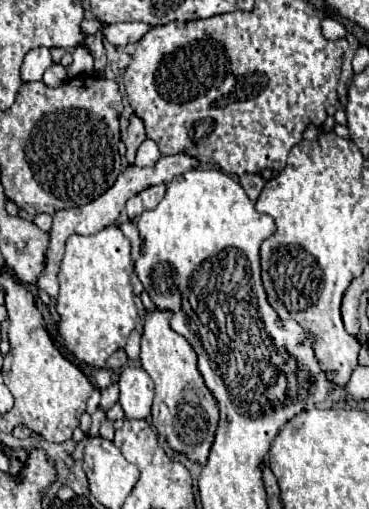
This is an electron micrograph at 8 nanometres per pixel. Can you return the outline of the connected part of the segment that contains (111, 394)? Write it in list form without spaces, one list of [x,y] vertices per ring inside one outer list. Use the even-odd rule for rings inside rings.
[[[111,384],[109,388],[105,388],[101,392],[101,410],[107,412],[117,400],[119,400],[119,386],[117,384]]]

